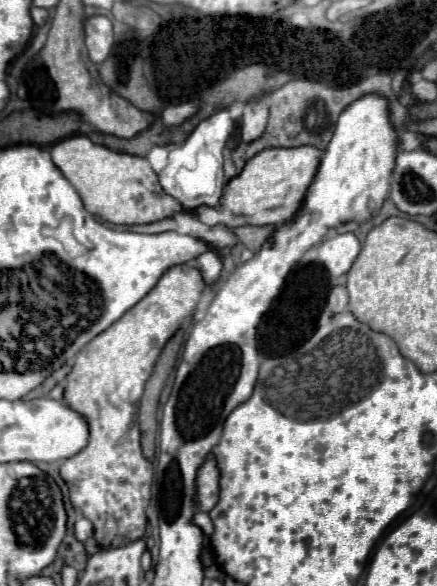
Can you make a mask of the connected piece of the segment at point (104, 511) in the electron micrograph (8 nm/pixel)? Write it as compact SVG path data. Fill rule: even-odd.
M178 264L168 268L158 284L134 306L130 308L118 322L114 322L106 332L98 334L78 356L74 358L72 370L66 376L64 386L64 402L78 414L82 414L88 422L90 438L86 448L82 448L78 454L66 458L60 464L60 476L68 484L70 502L76 510L84 512L84 516L94 524L94 540L102 550L120 548L126 544L132 544L134 540L142 538L144 526L146 526L146 504L150 500L150 482L152 482L152 464L142 453L140 444L141 434L130 434L136 431L136 410L140 396L144 392L144 384L152 372L152 366L162 352L168 338L180 328L182 320L192 316L196 310L196 304L202 296L204 282L200 272L190 264Z

